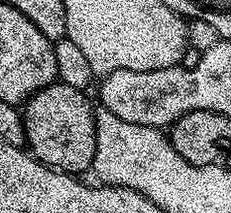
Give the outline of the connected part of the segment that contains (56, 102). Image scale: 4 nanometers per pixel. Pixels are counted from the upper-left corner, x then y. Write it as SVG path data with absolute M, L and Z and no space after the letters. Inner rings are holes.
M56 82L45 86L26 101L22 109L26 147L35 159L49 168L72 174L83 174L91 168L97 150L96 109L91 108L87 95L82 88Z

